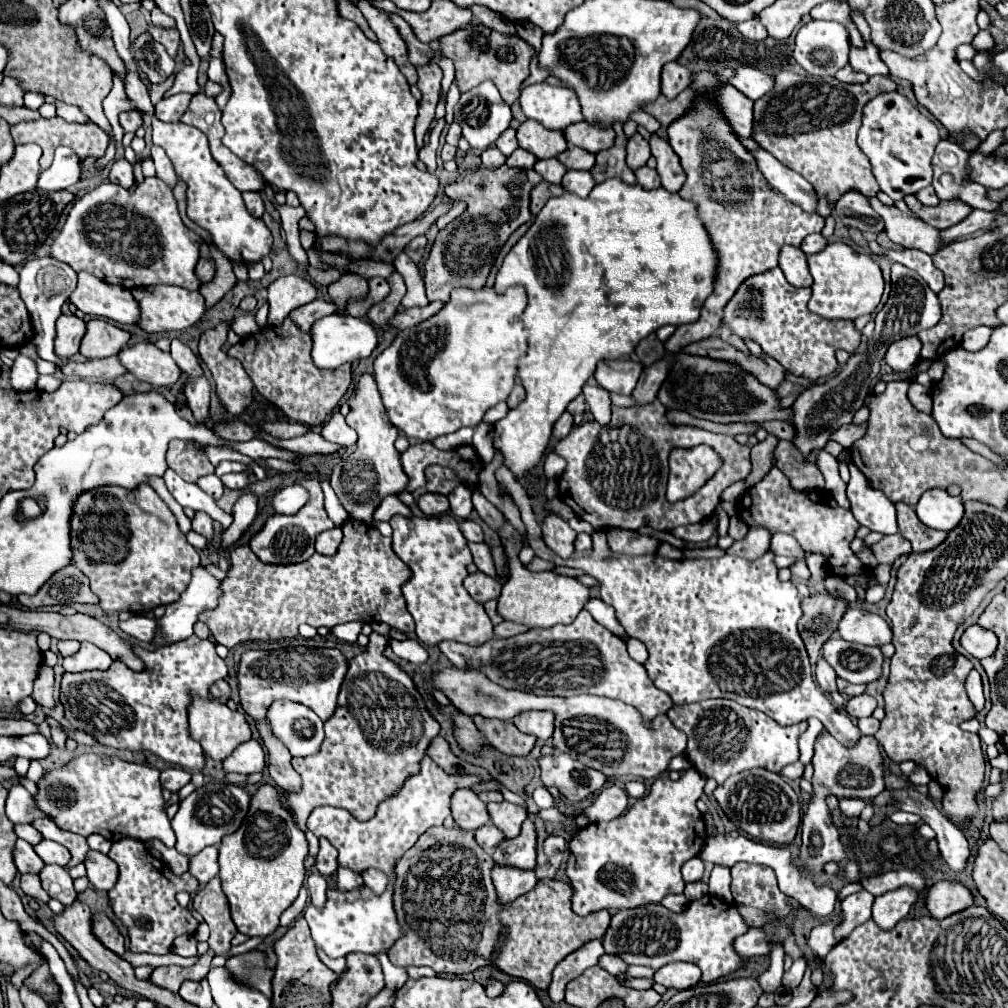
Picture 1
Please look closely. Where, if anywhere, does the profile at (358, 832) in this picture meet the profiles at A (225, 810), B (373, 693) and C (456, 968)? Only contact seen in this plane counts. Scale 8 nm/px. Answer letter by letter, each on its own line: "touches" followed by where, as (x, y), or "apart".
A: apart
B: touches (378, 804)
C: touches (414, 844)

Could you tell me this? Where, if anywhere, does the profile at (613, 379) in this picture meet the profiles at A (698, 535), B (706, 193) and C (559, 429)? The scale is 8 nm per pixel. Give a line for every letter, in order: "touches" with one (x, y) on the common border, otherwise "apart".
A: apart
B: touches (637, 381)
C: apart

